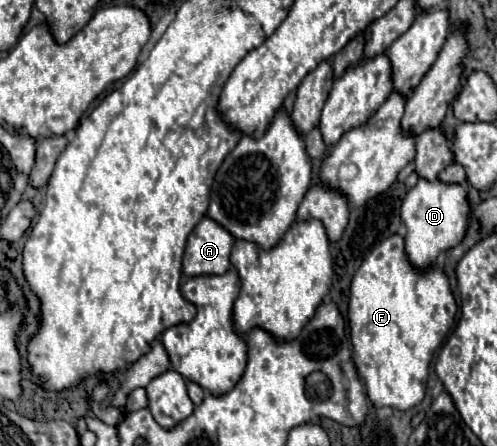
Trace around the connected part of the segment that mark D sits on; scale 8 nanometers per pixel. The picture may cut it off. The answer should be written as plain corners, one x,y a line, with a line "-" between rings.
424,177
418,179
418,183
406,193
402,201
402,221
406,223
406,253
408,259
418,269
428,269
436,263
436,257
440,251
446,251
454,245
458,245
466,233
468,225
468,199
466,189
458,183
444,183
440,179
428,181

